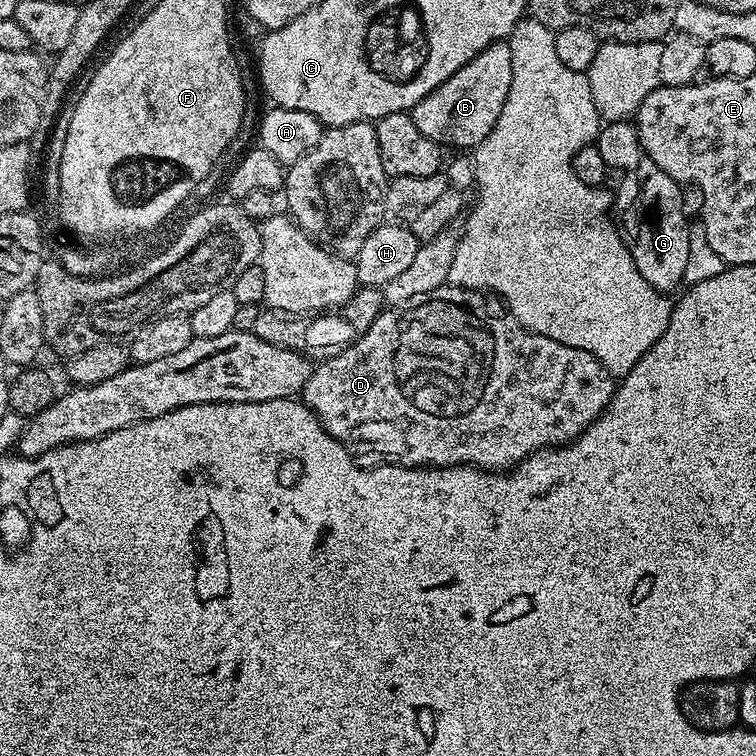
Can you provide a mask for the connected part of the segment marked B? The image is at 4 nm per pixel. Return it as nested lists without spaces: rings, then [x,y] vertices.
[[[506,42],[490,45],[486,50],[479,52],[473,60],[466,62],[462,70],[446,78],[442,86],[430,90],[426,98],[419,100],[410,109],[414,126],[418,126],[418,130],[422,130],[426,138],[430,138],[445,149],[476,149],[488,137],[490,130],[494,130],[494,122],[498,122],[498,114],[502,114],[506,94],[510,94],[511,77],[510,46]]]

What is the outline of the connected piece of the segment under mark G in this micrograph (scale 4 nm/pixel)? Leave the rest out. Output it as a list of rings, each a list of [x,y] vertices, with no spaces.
[[[611,122],[610,130],[603,127],[599,129],[594,143],[609,169],[616,171],[617,168],[624,172],[620,189],[614,192],[614,220],[638,274],[642,274],[642,278],[646,278],[646,282],[660,292],[671,293],[671,288],[685,283],[686,262],[690,262],[690,238],[693,233],[684,217],[681,185],[646,155],[640,138],[618,140],[618,128]]]

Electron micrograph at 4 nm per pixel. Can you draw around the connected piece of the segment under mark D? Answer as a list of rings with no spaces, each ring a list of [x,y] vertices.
[[[445,286],[430,290],[427,294],[418,294],[405,304],[389,307],[380,313],[375,321],[369,323],[347,346],[341,347],[336,357],[321,359],[315,365],[302,393],[303,403],[319,417],[324,429],[340,441],[363,467],[370,469],[382,464],[401,466],[435,466],[444,460],[449,466],[475,466],[485,470],[504,470],[525,460],[532,452],[541,448],[563,446],[572,443],[576,437],[585,432],[601,416],[612,393],[616,390],[617,381],[586,350],[554,342],[537,332],[529,332],[519,324],[505,307],[503,300],[492,294],[472,291],[468,288]]]

